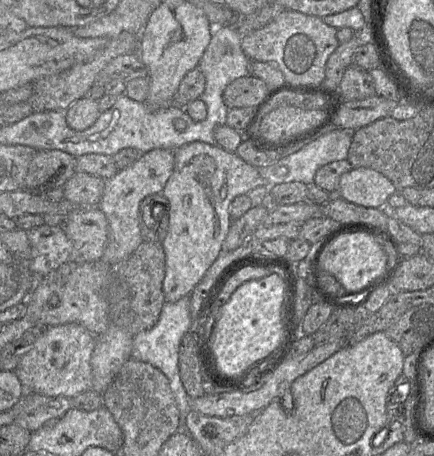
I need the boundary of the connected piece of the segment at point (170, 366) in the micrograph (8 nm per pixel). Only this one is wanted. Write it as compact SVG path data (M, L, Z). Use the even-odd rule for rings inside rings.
M184 296L176 302L165 302L158 322L149 330L134 336L132 357L151 364L162 371L169 380L178 410L181 415L181 430L186 431L185 419L191 409L191 398L185 391L179 375L178 357L182 337L191 330L190 296Z

